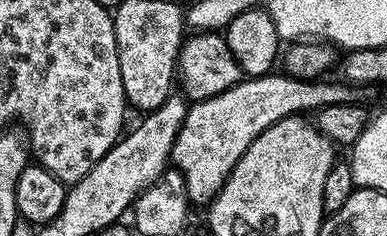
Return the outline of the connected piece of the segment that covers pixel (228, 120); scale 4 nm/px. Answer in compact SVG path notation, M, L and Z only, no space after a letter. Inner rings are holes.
M271 71L264 76L241 80L239 85L230 87L204 101L195 102L178 135L170 158L184 176L188 186L188 200L193 206L207 206L220 193L226 179L234 171L238 159L246 155L246 147L262 135L274 123L284 117L312 115L317 109L335 105L358 105L365 99L365 86L350 85L345 80L328 81L317 79L301 81L283 72Z

